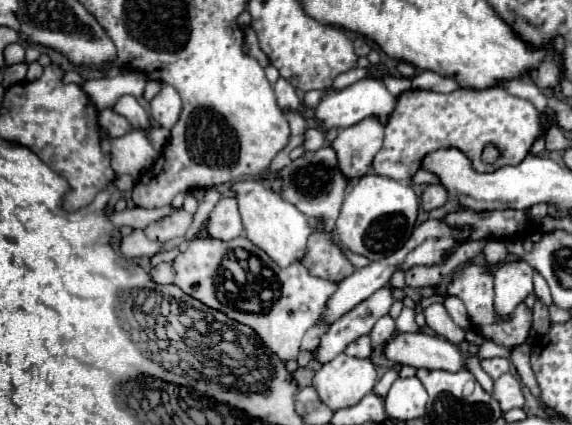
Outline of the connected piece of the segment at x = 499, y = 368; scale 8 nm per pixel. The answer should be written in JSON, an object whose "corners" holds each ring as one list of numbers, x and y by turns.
{"corners":[[487,358,487,360,481,360,481,368,493,378,497,380,501,374,509,372,511,370,511,362,507,358]]}

